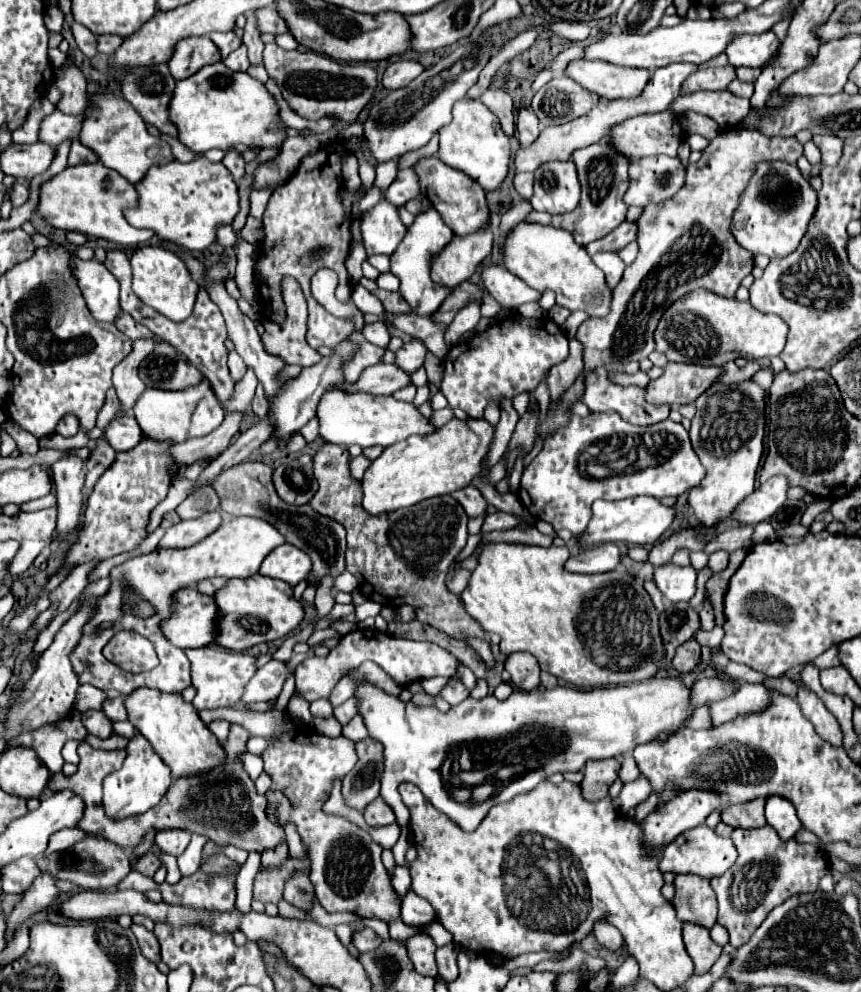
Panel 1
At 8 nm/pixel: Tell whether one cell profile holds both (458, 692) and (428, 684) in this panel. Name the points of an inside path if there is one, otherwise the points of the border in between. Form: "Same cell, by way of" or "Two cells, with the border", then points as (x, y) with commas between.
Two cells, with the border (436, 697), (436, 695), (439, 694), (439, 692), (441, 692), (441, 690), (448, 683), (450, 683), (450, 681), (461, 680)

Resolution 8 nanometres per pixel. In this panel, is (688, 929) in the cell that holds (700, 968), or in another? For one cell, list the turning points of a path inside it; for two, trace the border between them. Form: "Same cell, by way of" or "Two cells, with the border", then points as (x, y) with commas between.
Same cell, by way of (696, 949)

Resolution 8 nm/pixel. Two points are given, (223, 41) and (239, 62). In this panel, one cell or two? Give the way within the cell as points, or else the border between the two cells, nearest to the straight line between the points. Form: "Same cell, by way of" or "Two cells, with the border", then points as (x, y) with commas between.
Two cells, with the border (222, 59), (227, 58), (227, 56), (231, 54), (232, 51), (235, 51), (237, 48), (239, 48), (239, 46), (241, 46), (242, 43)

